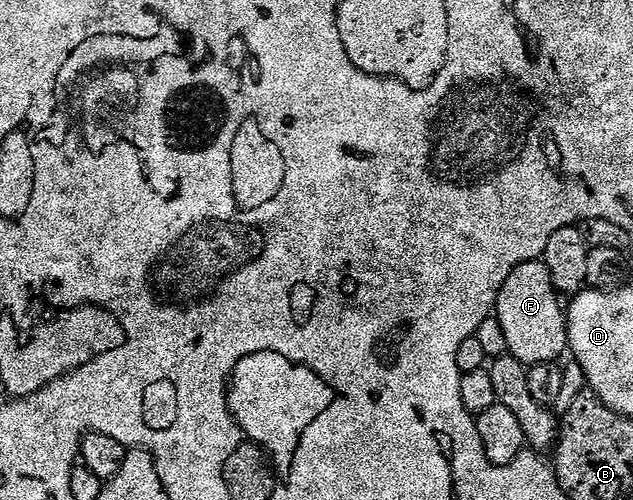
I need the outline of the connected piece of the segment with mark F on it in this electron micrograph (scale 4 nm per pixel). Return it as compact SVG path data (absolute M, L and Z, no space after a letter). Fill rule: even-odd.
M542 260L521 263L521 267L505 279L505 287L501 287L495 304L494 316L501 323L501 331L505 331L508 354L517 358L523 366L558 362L559 356L568 352L567 315L564 302L559 301L562 301L561 295L555 290L549 267Z

